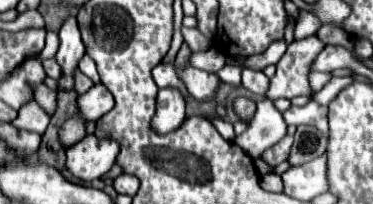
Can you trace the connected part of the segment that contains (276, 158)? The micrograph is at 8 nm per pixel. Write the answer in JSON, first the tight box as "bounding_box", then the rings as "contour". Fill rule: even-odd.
{"bounding_box":[260,135,292,167],"contour":[[[286,135],[286,137],[280,139],[276,145],[268,147],[268,149],[260,155],[260,159],[266,161],[268,165],[272,165],[272,167],[274,167],[274,165],[280,165],[282,161],[286,161],[288,151],[290,151],[290,145],[292,145],[292,137]]]}

